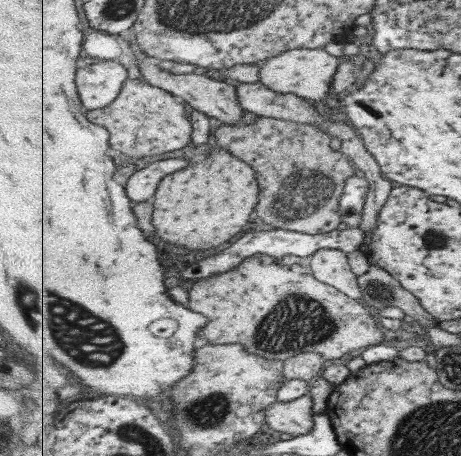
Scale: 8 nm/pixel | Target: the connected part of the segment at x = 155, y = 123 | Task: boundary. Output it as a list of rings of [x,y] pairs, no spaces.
[[[129,79],[121,89],[116,105],[108,105],[108,109],[88,111],[88,118],[98,125],[104,125],[112,133],[112,147],[124,153],[123,157],[131,159],[162,155],[170,151],[178,151],[193,141],[193,125],[184,103],[170,95],[169,90],[157,88],[145,79]]]

